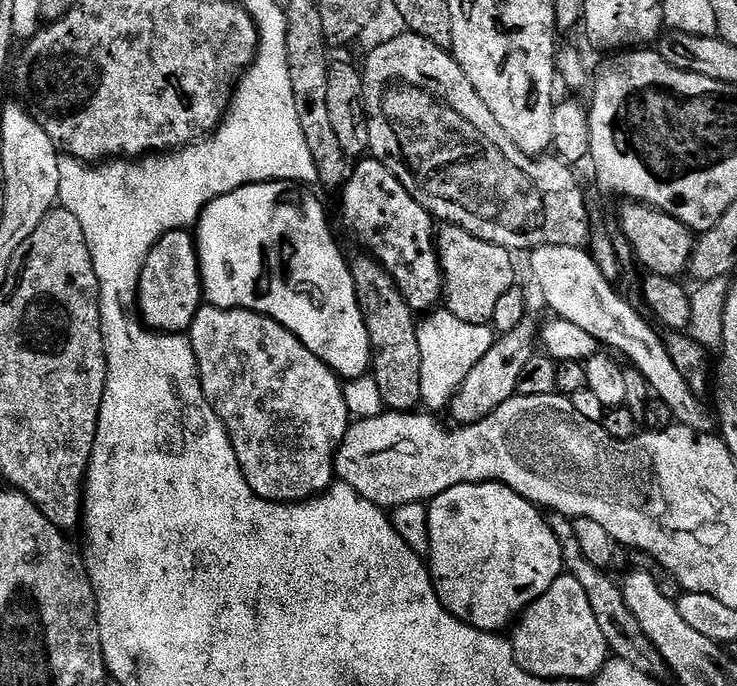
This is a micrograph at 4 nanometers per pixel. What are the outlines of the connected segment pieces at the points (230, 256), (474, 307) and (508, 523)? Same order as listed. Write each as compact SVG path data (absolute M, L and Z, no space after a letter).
M268 180L264 184L244 184L241 188L234 190L230 194L219 196L217 200L211 200L204 207L204 211L201 212L199 221L194 228L196 254L200 257L200 286L202 296L214 308L245 308L251 312L261 312L262 315L269 316L274 322L286 326L286 330L294 333L337 376L341 378L359 378L369 371L370 365L374 360L370 334L368 333L368 327L360 309L349 261L347 259L344 261L344 256L340 253L340 248L336 245L335 238L332 237L332 228L328 225L328 216L324 213L324 208L320 205L319 198L311 196L308 192L311 191L305 190L295 182Z
M444 224L437 231L436 251L440 254L440 272L444 275L442 300L447 311L462 318L462 322L488 324L498 298L517 283L513 253L462 230L456 224Z
M459 484L450 490L446 490L442 494L438 494L428 504L428 525L430 526L430 538L428 539L428 551L426 553L426 563L428 572L432 575L432 585L438 594L438 598L442 602L442 606L450 614L454 614L462 622L466 622L470 626L474 626L483 632L499 633L500 628L507 629L542 594L546 594L546 590L550 590L550 586L565 571L564 555L560 549L558 538L552 532L552 525L546 519L545 513L541 511L537 505L531 504L526 498L522 498L514 490L510 490L505 484Z

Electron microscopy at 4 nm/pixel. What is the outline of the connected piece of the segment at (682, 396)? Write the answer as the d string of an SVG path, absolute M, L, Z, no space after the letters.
M542 246L541 248L531 249L530 256L532 256L532 276L536 279L536 284L540 287L540 292L544 295L545 302L556 311L553 313L559 319L566 322L574 322L574 326L579 326L582 330L586 330L586 334L594 334L594 338L601 345L606 344L608 347L613 348L613 350L610 349L613 353L621 352L621 354L616 354L623 357L625 361L628 359L632 363L629 365L644 376L644 381L648 384L649 389L655 393L659 400L666 402L666 406L670 406L677 425L693 428L699 432L715 433L717 431L718 424L714 419L713 413L711 411L708 413L704 409L704 404L700 401L703 399L689 386L686 378L682 378L682 374L678 372L678 366L674 366L674 362L668 353L665 337L663 335L660 337L655 332L657 329L647 319L644 321L616 293L617 285L613 281L606 279L602 274L602 270L598 270L591 251L584 248L575 248L574 246Z

